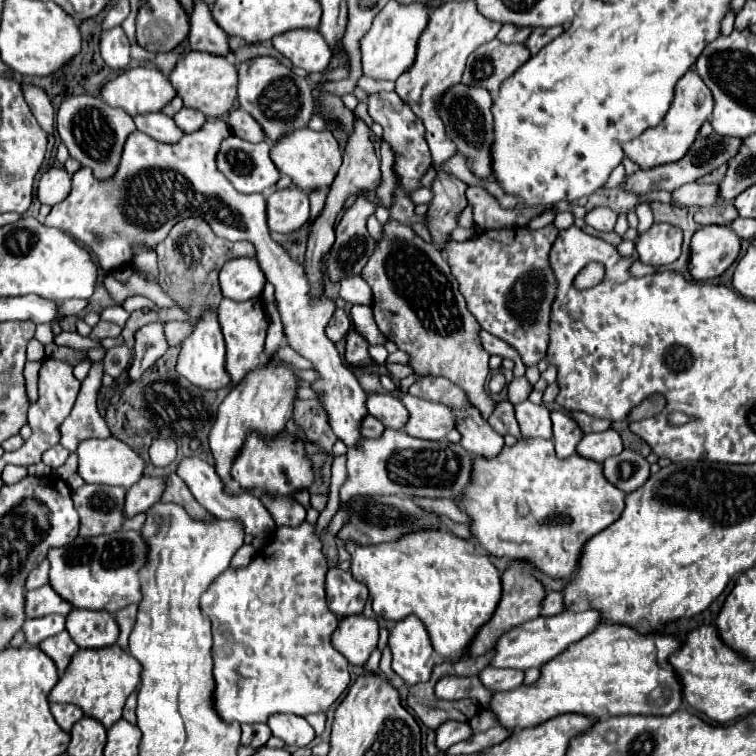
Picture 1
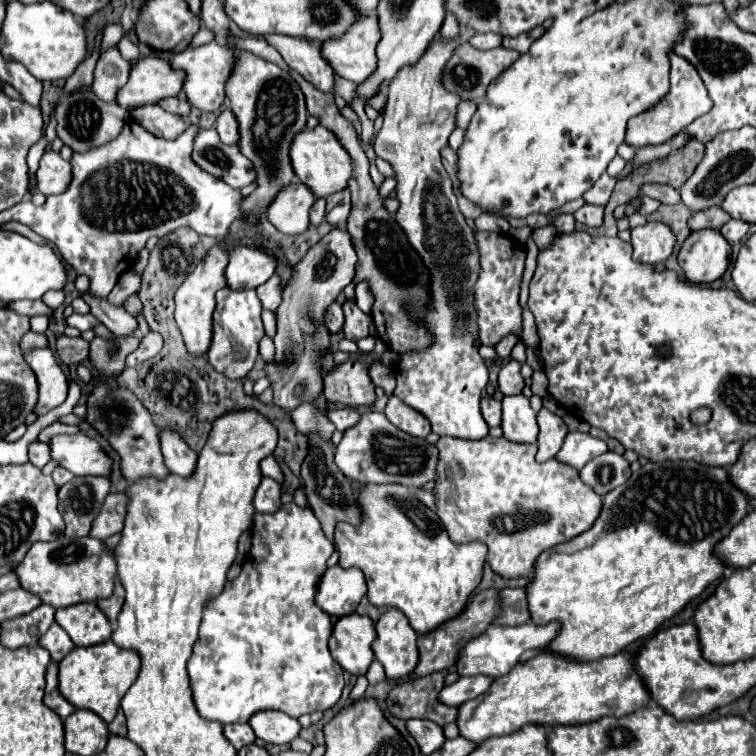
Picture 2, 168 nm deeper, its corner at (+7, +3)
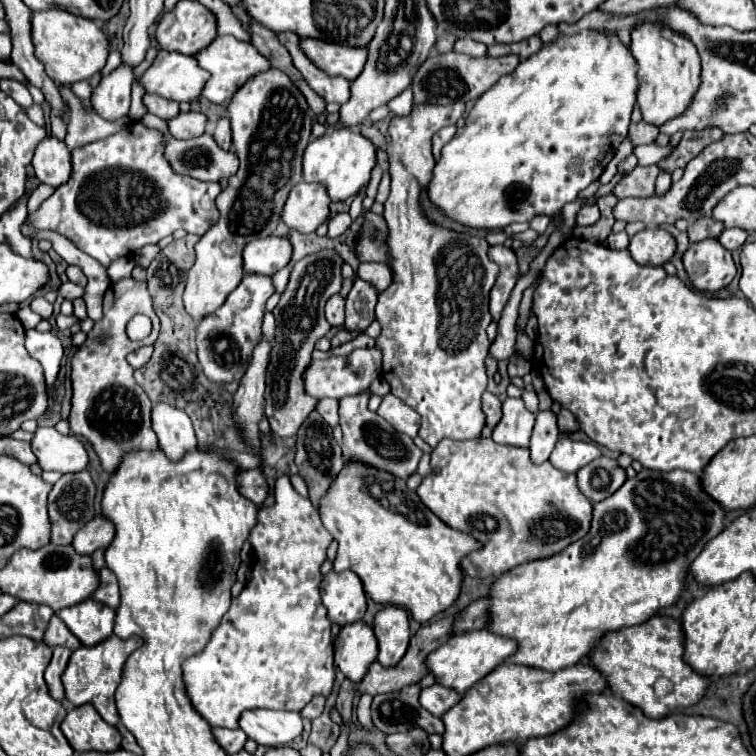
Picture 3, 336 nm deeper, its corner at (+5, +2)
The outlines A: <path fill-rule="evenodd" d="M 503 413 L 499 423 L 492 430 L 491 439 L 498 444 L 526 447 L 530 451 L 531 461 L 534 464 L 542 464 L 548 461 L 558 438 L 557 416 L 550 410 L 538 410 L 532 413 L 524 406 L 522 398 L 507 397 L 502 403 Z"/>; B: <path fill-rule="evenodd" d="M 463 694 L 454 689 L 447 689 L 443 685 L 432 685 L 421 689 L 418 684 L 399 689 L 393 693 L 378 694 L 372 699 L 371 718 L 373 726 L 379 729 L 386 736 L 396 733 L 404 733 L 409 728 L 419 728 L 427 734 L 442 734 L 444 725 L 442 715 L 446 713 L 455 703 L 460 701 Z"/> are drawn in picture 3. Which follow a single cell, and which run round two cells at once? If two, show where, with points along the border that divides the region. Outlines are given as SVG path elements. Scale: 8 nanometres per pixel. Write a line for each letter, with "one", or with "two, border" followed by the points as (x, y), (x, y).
A: two, border (535, 414), (531, 431), (527, 448)
B: two, border (421, 689), (418, 694), (419, 703), (429, 712), (439, 717)

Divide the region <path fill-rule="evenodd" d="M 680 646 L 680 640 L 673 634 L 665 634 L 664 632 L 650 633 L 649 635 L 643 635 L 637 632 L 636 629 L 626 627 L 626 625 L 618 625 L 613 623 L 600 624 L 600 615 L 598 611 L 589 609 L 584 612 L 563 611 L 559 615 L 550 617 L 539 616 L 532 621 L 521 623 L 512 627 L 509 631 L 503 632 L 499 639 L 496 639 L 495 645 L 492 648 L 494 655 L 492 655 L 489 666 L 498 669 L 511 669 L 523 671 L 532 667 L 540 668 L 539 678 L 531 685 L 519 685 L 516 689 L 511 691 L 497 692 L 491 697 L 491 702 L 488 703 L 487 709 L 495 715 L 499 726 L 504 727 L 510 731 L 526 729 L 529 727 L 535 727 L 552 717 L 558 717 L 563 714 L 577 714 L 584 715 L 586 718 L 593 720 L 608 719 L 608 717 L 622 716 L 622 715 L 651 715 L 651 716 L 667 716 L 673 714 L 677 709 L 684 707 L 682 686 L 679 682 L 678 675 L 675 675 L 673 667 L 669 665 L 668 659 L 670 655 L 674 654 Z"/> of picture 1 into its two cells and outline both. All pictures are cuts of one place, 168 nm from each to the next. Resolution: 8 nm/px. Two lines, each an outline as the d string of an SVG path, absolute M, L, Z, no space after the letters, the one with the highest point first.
M594 609L584 612L566 610L559 615L539 616L532 621L516 625L516 627L512 627L509 631L503 632L503 635L500 635L492 648L494 655L492 655L489 666L523 672L532 667L541 668L547 661L551 661L556 655L565 651L566 647L592 633L599 625L600 615Z
M613 623L600 624L583 639L547 661L540 668L539 678L531 685L519 685L511 691L497 692L487 709L495 715L499 726L510 731L535 727L563 714L584 715L593 720L622 715L667 716L684 707L682 686L668 659L680 646L680 640L664 632L643 635L636 629Z

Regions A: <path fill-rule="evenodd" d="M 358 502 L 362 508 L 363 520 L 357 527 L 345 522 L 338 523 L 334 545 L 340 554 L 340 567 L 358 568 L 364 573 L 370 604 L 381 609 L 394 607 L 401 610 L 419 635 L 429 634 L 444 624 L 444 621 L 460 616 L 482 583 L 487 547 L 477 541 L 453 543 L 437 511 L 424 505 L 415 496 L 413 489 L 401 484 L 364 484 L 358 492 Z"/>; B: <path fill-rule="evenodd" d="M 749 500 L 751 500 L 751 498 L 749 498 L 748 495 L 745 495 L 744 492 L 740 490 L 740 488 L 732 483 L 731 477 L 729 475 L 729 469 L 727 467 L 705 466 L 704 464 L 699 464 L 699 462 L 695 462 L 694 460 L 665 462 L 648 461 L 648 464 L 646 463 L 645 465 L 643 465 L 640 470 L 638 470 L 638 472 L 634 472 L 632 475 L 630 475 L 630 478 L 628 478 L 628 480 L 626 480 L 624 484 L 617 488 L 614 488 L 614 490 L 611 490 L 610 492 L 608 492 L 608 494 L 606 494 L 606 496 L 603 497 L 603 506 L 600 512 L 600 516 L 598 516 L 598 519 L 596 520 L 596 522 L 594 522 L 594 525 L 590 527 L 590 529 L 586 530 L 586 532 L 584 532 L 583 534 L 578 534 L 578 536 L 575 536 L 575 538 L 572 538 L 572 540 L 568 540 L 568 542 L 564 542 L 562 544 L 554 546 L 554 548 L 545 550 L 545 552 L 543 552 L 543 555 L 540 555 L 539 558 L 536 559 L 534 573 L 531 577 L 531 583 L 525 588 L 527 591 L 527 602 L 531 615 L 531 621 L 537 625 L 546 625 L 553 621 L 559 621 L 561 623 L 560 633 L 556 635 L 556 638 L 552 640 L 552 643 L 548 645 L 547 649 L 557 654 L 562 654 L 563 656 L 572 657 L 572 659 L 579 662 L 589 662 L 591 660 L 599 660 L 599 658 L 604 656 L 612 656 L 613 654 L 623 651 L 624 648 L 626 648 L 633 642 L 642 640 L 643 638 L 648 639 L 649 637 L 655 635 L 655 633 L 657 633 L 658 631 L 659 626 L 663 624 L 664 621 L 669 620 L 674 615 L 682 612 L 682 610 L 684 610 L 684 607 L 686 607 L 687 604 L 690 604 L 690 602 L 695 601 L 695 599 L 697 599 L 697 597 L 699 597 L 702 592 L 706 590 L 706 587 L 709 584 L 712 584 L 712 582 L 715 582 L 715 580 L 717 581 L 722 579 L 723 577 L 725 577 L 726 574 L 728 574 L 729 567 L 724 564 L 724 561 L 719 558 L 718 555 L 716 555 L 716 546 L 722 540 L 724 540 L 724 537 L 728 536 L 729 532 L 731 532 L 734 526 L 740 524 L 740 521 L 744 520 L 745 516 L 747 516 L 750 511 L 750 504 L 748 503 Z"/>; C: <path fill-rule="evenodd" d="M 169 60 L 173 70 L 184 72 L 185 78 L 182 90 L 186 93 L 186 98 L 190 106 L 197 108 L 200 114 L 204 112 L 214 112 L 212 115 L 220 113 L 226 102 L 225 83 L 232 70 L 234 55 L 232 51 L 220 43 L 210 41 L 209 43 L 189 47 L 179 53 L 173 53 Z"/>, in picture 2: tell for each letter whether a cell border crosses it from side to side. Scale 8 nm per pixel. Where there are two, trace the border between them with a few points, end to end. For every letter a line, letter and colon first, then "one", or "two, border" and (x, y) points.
A: one
B: one
C: one

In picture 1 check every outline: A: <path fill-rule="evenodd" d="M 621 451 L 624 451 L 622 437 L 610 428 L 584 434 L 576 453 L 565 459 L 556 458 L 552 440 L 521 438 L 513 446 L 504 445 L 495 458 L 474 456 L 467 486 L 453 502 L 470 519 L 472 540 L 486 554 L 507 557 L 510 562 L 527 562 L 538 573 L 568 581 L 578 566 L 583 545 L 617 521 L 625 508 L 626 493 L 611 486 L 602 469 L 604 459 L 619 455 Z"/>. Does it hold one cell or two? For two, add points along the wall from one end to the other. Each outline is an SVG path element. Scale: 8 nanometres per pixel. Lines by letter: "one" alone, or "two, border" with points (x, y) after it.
A: two, border (576, 453), (589, 458), (601, 464)

